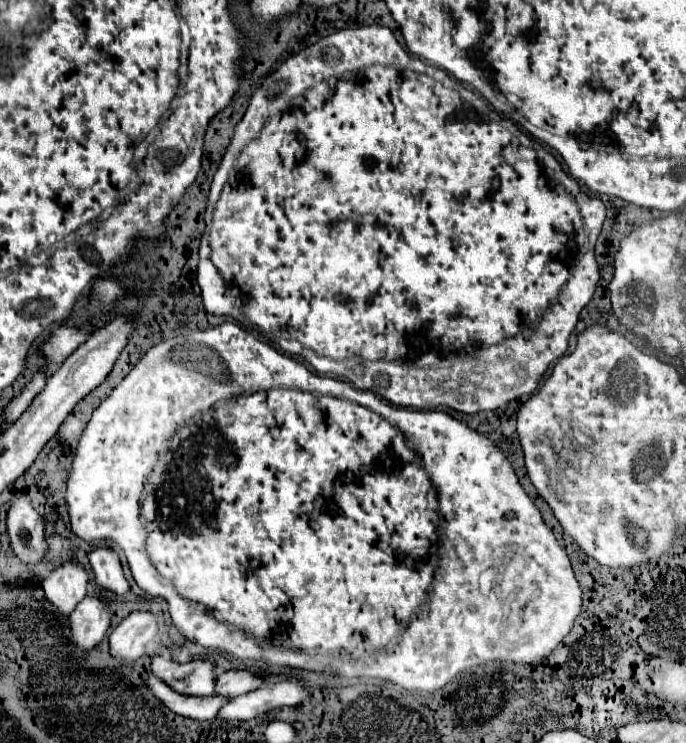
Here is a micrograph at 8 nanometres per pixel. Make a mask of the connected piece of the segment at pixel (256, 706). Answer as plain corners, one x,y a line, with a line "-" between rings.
292,680
268,682
252,694
242,694
218,710
216,718
220,720
250,720
258,714
270,712
280,706
294,706
306,698
306,688

